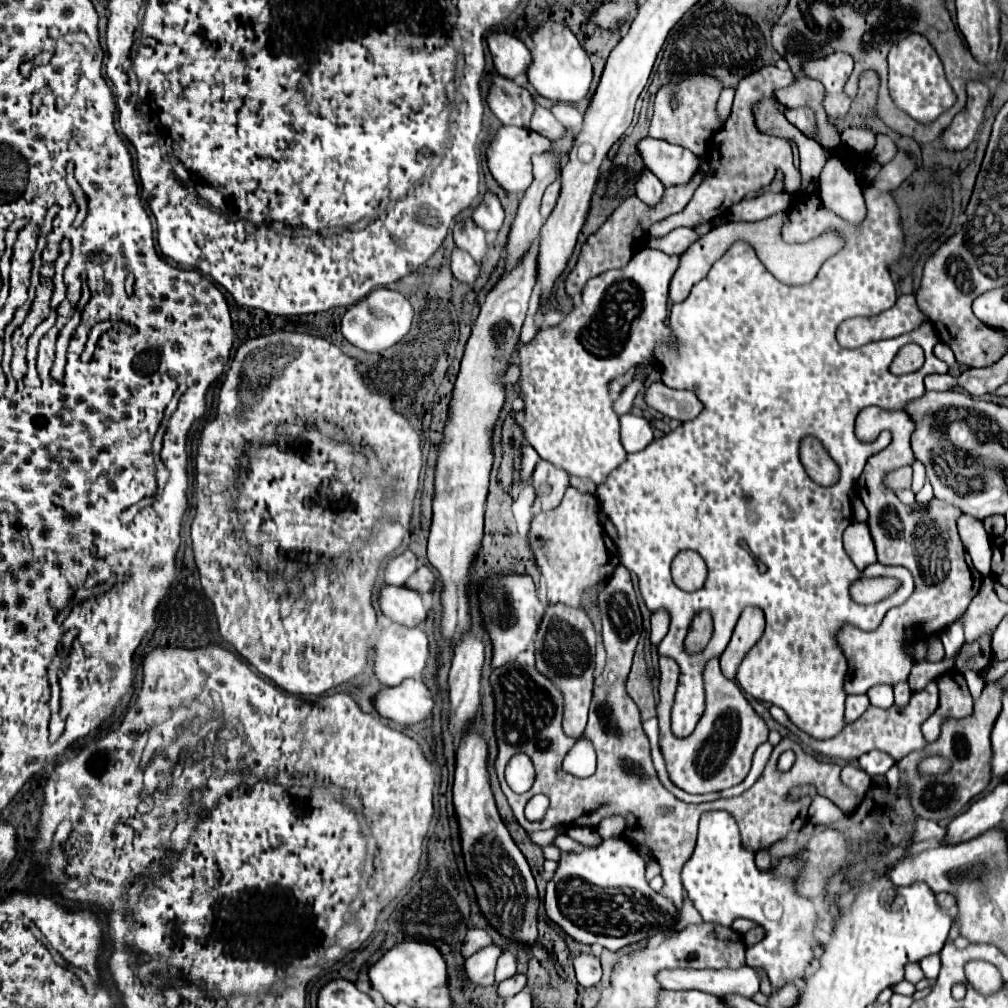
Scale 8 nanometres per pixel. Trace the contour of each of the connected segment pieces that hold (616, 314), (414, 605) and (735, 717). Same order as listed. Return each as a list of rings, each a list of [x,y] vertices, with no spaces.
[[[641,248],[641,252],[637,252],[637,256],[633,256],[633,260],[629,260],[629,264],[625,268],[617,268],[617,270],[609,270],[609,272],[603,272],[601,276],[595,276],[591,278],[585,288],[583,288],[583,294],[581,294],[581,304],[579,306],[573,306],[573,310],[569,314],[565,314],[565,318],[557,324],[557,326],[551,326],[551,328],[545,328],[545,330],[539,330],[535,334],[535,338],[531,342],[527,342],[521,350],[519,350],[519,360],[521,360],[521,366],[519,366],[519,380],[515,382],[517,388],[519,388],[519,394],[523,398],[523,404],[525,408],[521,410],[523,414],[523,422],[519,424],[521,428],[521,434],[523,438],[537,450],[537,454],[543,458],[543,460],[549,460],[551,464],[555,466],[561,466],[563,470],[567,470],[569,474],[573,476],[579,476],[579,478],[591,478],[595,484],[601,484],[609,472],[613,472],[623,460],[625,460],[625,450],[621,448],[621,442],[619,442],[619,416],[613,412],[613,400],[609,398],[609,382],[619,376],[619,374],[625,374],[629,368],[637,368],[637,366],[645,366],[649,362],[655,362],[657,364],[657,358],[655,358],[655,344],[657,342],[665,342],[671,332],[665,324],[665,318],[667,318],[667,300],[669,300],[669,282],[675,274],[679,266],[679,256],[669,256],[665,252],[659,252],[659,250],[651,250],[651,248]]]
[[[383,586],[379,590],[379,608],[389,620],[411,628],[423,626],[427,618],[421,596],[405,586]]]
[[[659,658],[659,666],[661,666],[660,700],[657,704],[659,746],[661,754],[665,756],[665,766],[673,784],[677,784],[681,790],[689,794],[707,794],[707,792],[721,792],[725,788],[743,782],[751,770],[753,752],[757,750],[757,746],[767,742],[769,728],[765,720],[751,708],[739,684],[723,676],[717,658],[709,660],[705,666],[707,708],[693,734],[689,734],[687,738],[677,738],[669,728],[669,714],[677,688],[679,666],[673,658]]]

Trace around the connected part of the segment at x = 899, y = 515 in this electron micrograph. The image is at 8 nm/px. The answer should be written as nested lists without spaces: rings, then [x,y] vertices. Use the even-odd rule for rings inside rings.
[[[877,406],[863,408],[855,420],[855,434],[857,438],[861,438],[861,442],[873,442],[883,427],[892,434],[891,444],[889,448],[867,460],[859,476],[859,498],[869,510],[867,524],[875,540],[877,560],[887,566],[909,568],[915,576],[915,592],[911,594],[907,604],[891,608],[883,624],[873,632],[863,632],[859,628],[853,628],[851,624],[841,626],[841,632],[837,632],[837,644],[839,648],[843,648],[848,663],[845,675],[847,694],[865,694],[875,684],[895,686],[897,682],[907,680],[914,662],[909,662],[909,658],[903,654],[903,644],[923,640],[925,636],[935,634],[955,622],[965,612],[973,596],[979,592],[983,580],[957,534],[955,520],[961,516],[957,508],[951,508],[937,498],[933,498],[931,504],[927,504],[925,508],[919,504],[911,508],[901,504],[893,490],[885,486],[883,480],[889,470],[907,466],[915,459],[910,443],[915,424],[913,418],[903,410],[889,412]]]

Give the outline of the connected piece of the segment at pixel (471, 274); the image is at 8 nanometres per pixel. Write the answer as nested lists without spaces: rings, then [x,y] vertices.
[[[457,246],[451,252],[451,270],[453,270],[453,276],[461,282],[475,282],[479,274],[479,266],[475,264],[475,260]]]

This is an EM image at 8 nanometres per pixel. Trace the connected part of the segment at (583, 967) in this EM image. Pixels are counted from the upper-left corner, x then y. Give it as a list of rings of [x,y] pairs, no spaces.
[[[579,954],[573,958],[577,982],[581,986],[593,986],[601,980],[601,964],[599,958],[593,954]]]

